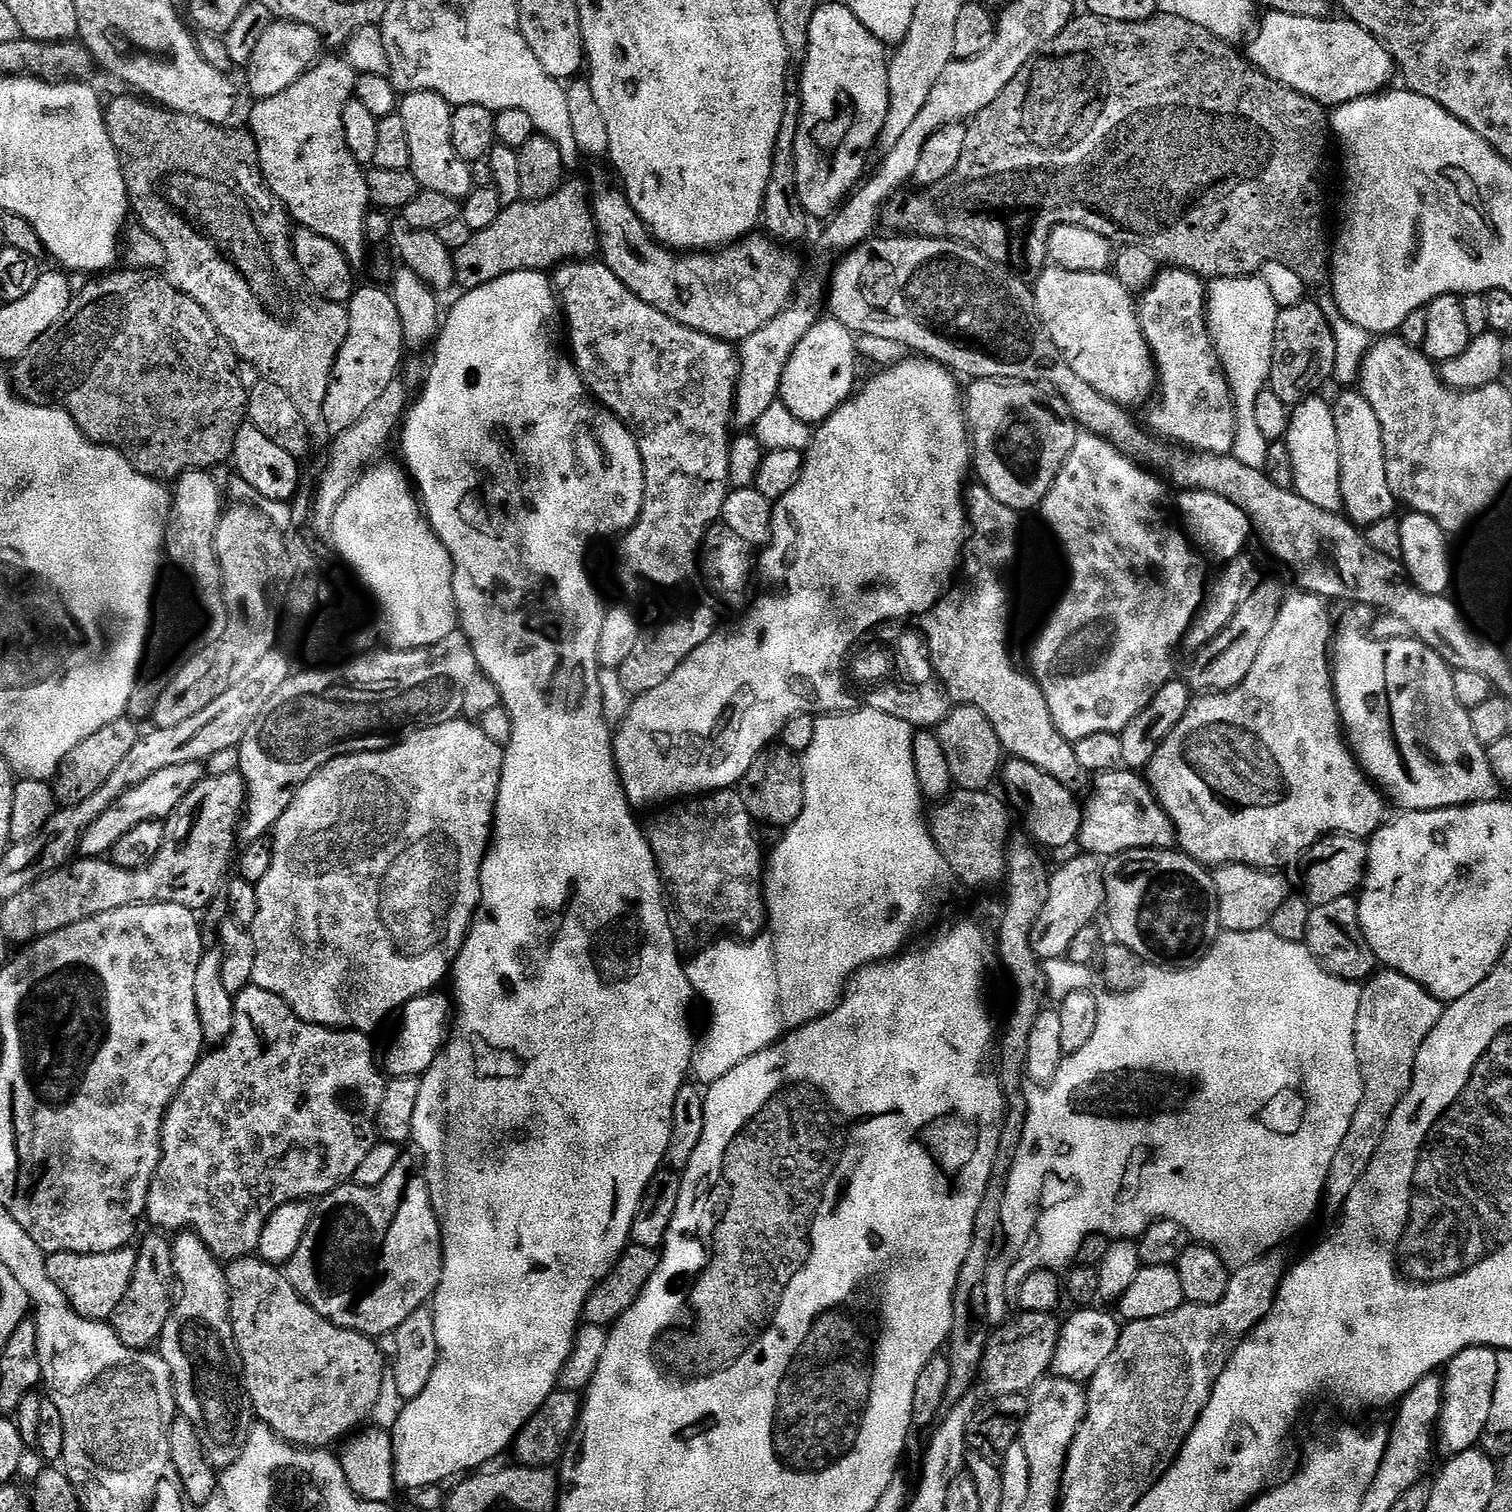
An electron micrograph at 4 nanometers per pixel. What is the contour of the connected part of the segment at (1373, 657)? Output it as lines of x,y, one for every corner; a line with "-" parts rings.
1344,628
1341,632
1339,629
1335,637
1332,682
1336,689
1336,704
1340,707
1342,731
1360,767
1385,793
1392,792
1393,798
1401,804
1401,809
1404,810
1432,812
1435,808
1462,808
1465,804
1486,804
1489,801
1501,799
1502,785
1492,772
1488,761
1488,749
1478,742
1478,738
1474,738
1474,728
1470,726
1471,711
1462,707
1454,694
1453,669
1448,667
1448,663
1433,648
1427,648
1418,639
1407,639
1371,640
1370,637
1363,636
1356,628

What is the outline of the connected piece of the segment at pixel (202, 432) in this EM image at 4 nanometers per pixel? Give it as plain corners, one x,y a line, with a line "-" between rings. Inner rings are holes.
125,267
124,272
109,271
99,278
93,279
82,294
72,297
70,306
21,360
15,361
13,372
10,372
10,383
17,396
32,404
59,406
71,414
82,434
89,440
104,444
107,448
116,448
142,474
153,476
161,482
172,482
186,471
196,469
216,470
219,464
227,465
232,459
234,438
238,438
238,430
246,423
248,414
249,389
242,386
236,373
238,357
230,342
218,330
218,326
185,292
180,292
168,281
167,276
159,271
144,271
142,269

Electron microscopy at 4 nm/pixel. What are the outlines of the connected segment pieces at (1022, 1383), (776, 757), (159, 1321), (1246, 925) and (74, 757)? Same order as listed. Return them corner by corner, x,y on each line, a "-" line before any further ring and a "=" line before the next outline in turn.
1020,1312
1015,1318
1001,1323
991,1333
982,1358
979,1383
984,1383
989,1397
1031,1392
1032,1387
1051,1373
1054,1350
1058,1346
1061,1321
1050,1312
=
772,746
761,752
742,781
742,795
753,820
761,825
773,824
780,829
794,823
804,813
805,793
801,761
797,753
790,752
783,746
=
152,1234
144,1241
139,1241
140,1248
135,1249
136,1273
128,1287
124,1301
117,1306
110,1317
112,1329
118,1338
130,1348
148,1350
159,1341
162,1330
166,1326
166,1318
170,1318
174,1303
174,1293
178,1288
178,1281
174,1274
174,1254
172,1240
164,1234
=
1245,864
1219,865
1212,872
1212,887
1214,916
1225,932
1253,932
1268,928
1274,918
1274,910
1278,910
1278,906
1282,906
1290,894
1284,874
1276,870
1251,868
=
122,715
114,722
102,726
102,730
90,734
86,742
78,742
78,746
74,746
70,754
66,754
66,758
58,766
55,776
50,781
56,795
56,803
60,808
78,806
78,802
90,798
90,794
95,794
100,789
102,782
106,782
106,778
114,774
114,769
121,764
122,758
126,758
126,754
142,734
141,729
136,728
139,728
137,721

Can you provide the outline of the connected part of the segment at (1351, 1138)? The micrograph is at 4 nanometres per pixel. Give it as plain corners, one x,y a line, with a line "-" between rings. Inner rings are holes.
1391,970
1377,971
1361,987
1358,1018
1354,1018
1354,1050
1358,1054
1364,1093
1358,1110
1354,1110
1350,1130
1346,1130
1346,1138
1342,1138
1342,1146
1338,1146
1338,1154
1334,1154
1334,1162
1330,1164
1322,1197
1325,1205
1343,1209
1354,1186
1358,1186
1370,1162
1374,1162
1386,1126
1398,1102
1402,1102
1410,1090
1418,1050
1422,1050
1422,1042
1426,1042
1430,1030
1438,1026
1444,1010
1445,1005
1418,986
1418,982

